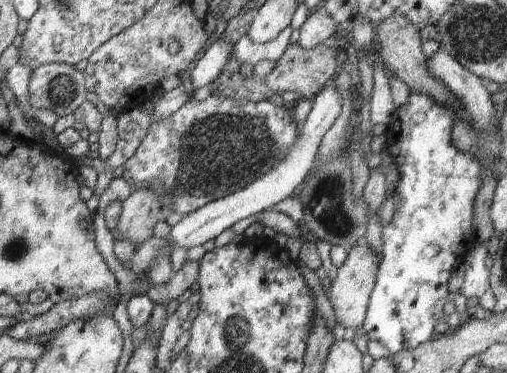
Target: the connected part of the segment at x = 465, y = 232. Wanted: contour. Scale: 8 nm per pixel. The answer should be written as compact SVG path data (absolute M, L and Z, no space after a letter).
M409 90L407 103L394 113L392 121L383 130L386 134L386 149L400 177L395 191L399 195L401 207L394 211L391 223L382 229L382 252L376 282L362 325L368 339L383 343L390 355L419 347L434 337L435 327L445 315L443 307L451 300L447 281L453 269L461 267L466 253L472 251L477 241L471 231L471 223L474 199L485 173L477 157L461 151L451 143L451 129L457 117L453 107L443 107L441 103L433 101L433 97Z

